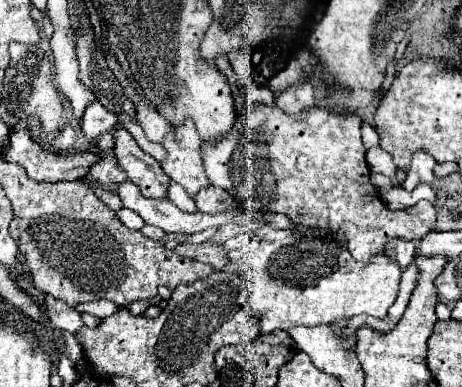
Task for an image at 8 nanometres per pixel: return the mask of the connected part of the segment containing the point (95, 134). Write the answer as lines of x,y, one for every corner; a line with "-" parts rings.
93,102
85,114
83,114
83,122
81,122
81,130
85,134
85,138
89,140
89,144
97,144
99,136
105,134
107,130
111,130
117,124
117,116
107,112
101,102

